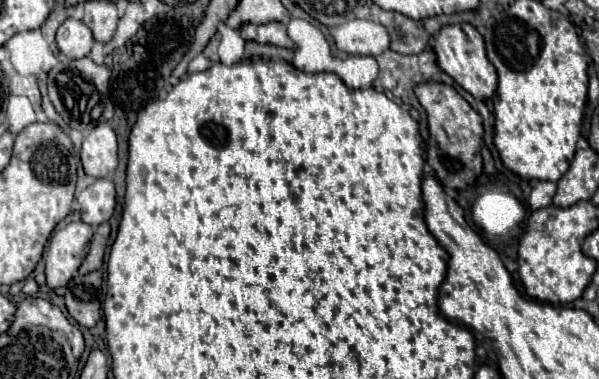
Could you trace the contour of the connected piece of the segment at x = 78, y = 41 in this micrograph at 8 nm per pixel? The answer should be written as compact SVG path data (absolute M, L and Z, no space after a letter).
M66 18L56 32L56 42L60 52L66 54L68 58L84 58L92 50L94 36L92 30L82 20Z

